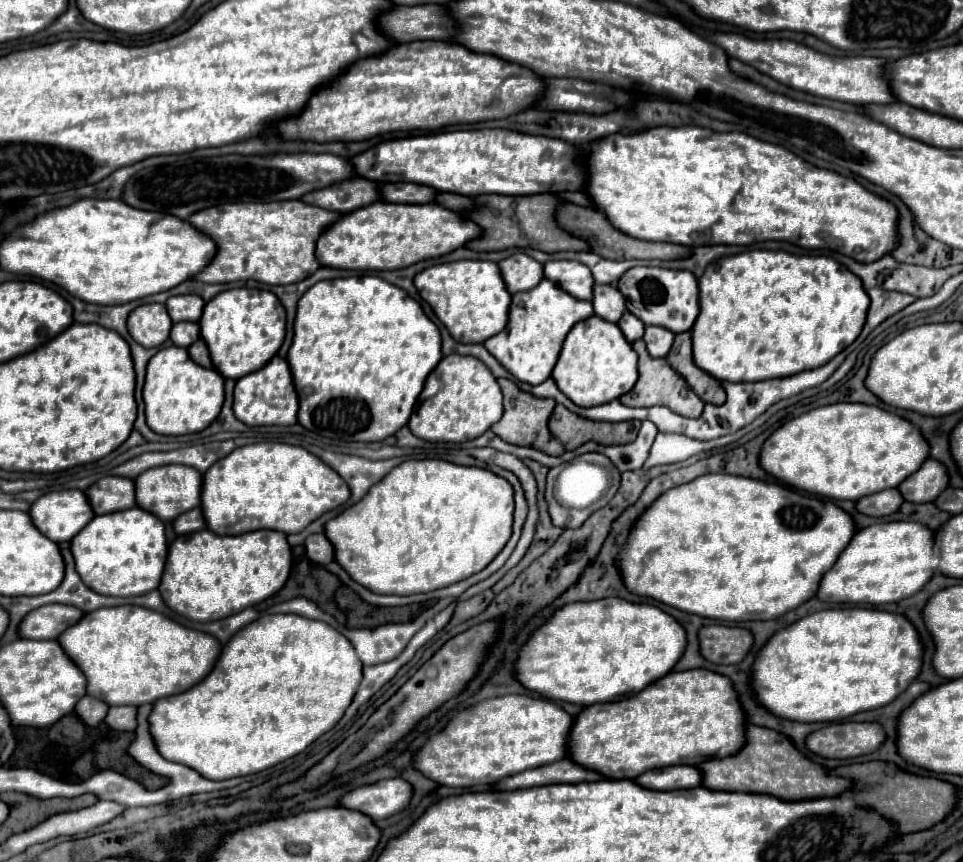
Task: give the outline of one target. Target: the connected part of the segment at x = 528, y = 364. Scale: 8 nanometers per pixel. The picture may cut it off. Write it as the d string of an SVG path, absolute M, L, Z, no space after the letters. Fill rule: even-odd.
M543 278L535 288L527 292L513 294L509 324L495 336L483 342L483 346L497 358L497 362L509 370L517 380L527 384L541 384L551 376L551 370L561 352L561 344L567 332L579 320L585 320L593 314L589 300L579 300L561 290L551 280Z

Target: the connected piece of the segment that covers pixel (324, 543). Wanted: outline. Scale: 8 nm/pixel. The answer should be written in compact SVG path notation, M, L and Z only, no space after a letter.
M311 534L305 540L305 550L307 550L309 560L313 560L315 564L327 566L329 562L335 560L335 548L325 534Z

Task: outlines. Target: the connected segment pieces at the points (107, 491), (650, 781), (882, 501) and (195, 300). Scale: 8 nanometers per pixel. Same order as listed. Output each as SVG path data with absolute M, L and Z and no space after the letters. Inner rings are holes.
M105 476L87 488L87 498L95 514L109 514L137 506L135 482L121 476Z
M667 766L661 770L649 770L637 776L635 782L651 790L679 790L701 786L701 774L697 774L697 766Z
M897 488L883 490L881 494L871 494L869 498L861 498L857 502L857 510L867 516L889 516L901 508L901 494L897 494Z
M195 294L171 296L167 300L167 312L169 312L173 322L183 322L183 320L197 322L201 318L203 306L205 306L205 302L199 296L195 296Z

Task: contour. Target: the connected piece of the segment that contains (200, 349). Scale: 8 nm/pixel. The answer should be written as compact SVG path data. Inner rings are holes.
M199 338L193 346L189 346L187 352L189 352L189 356L193 358L193 362L197 362L197 364L201 364L201 366L205 366L205 368L211 368L209 350L207 350L207 346L205 346L205 342L203 342L201 338Z

